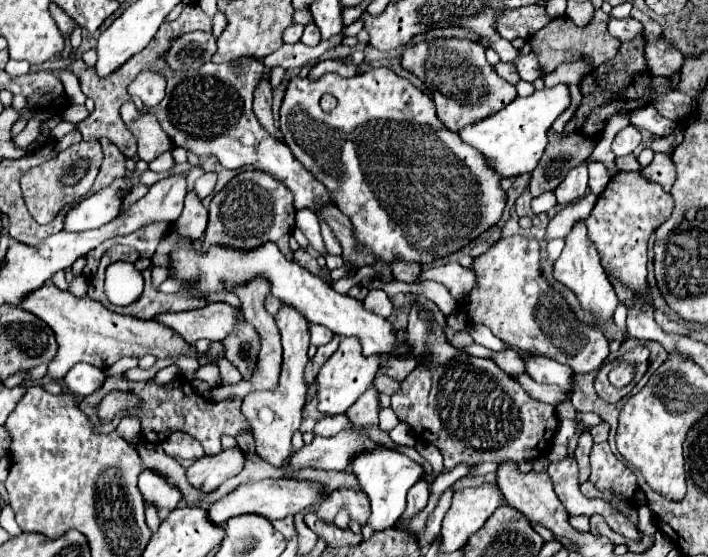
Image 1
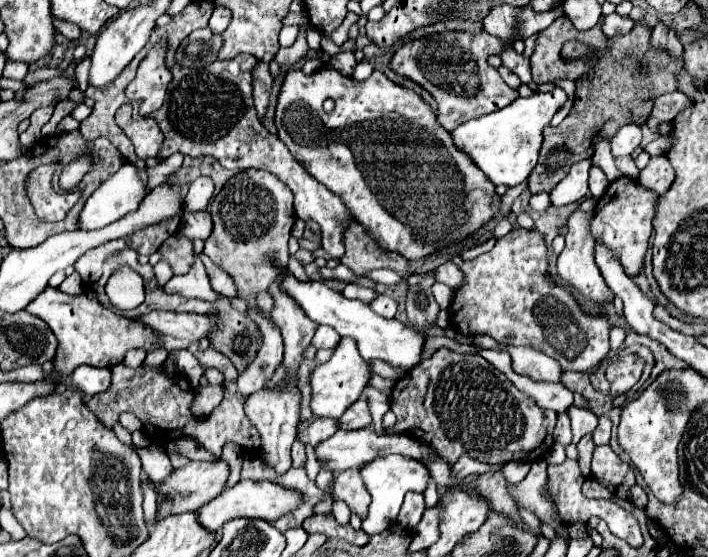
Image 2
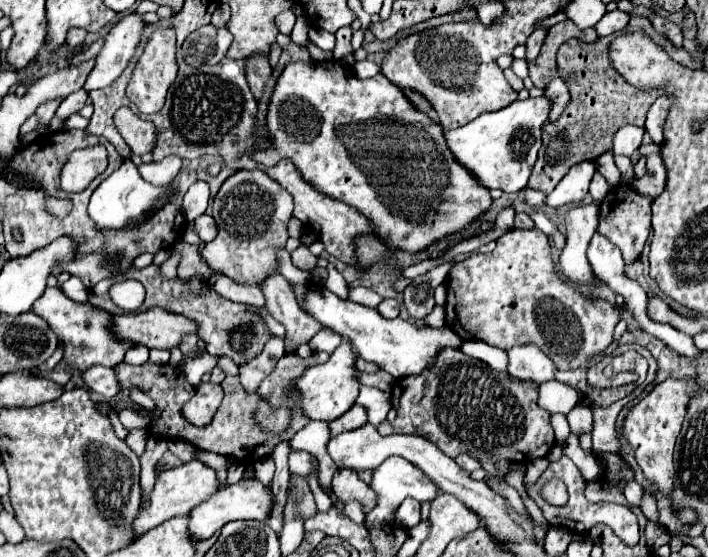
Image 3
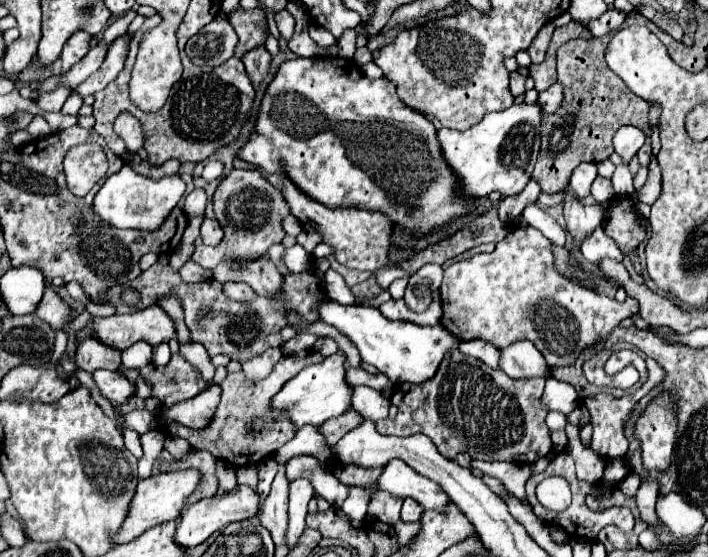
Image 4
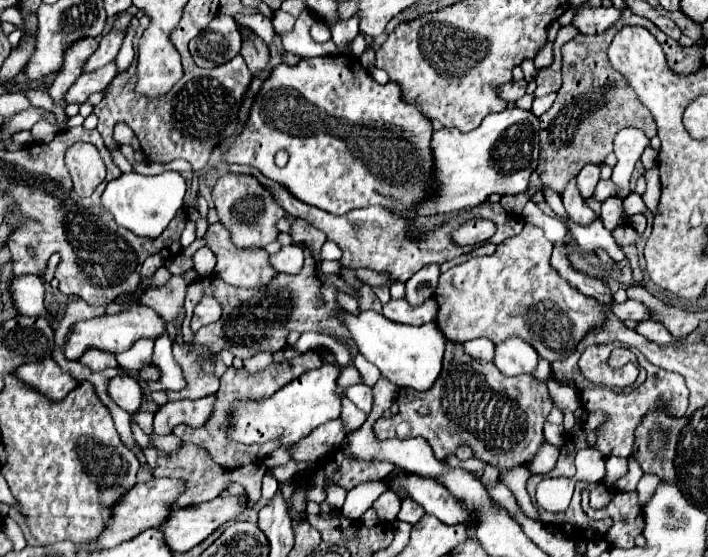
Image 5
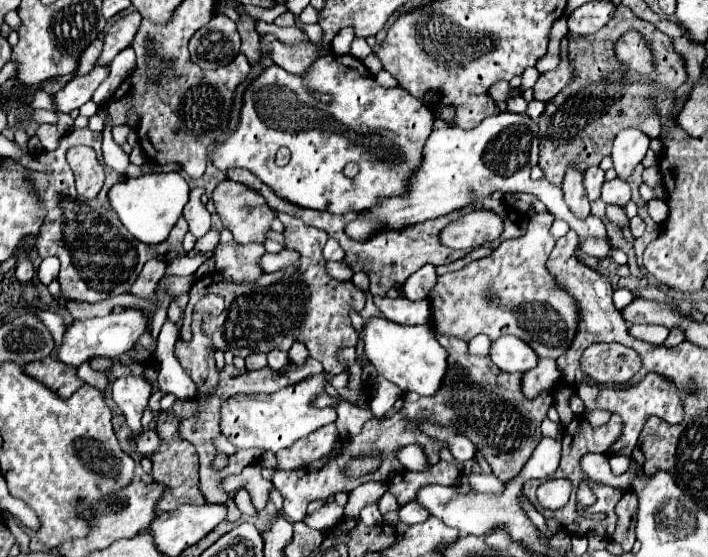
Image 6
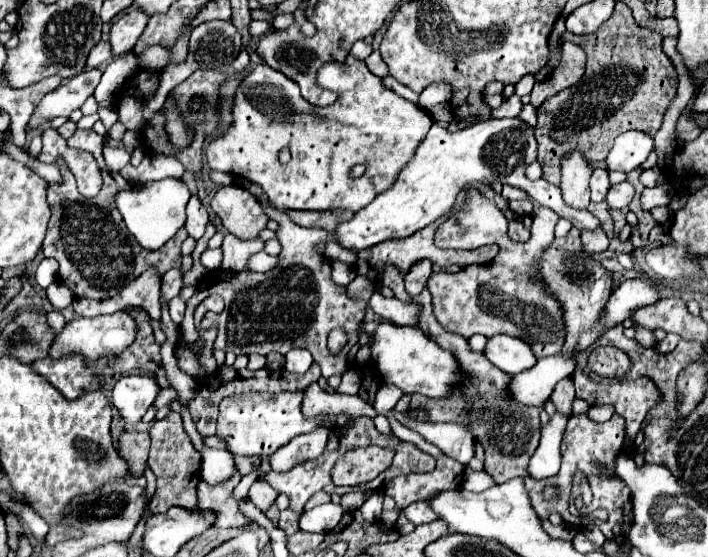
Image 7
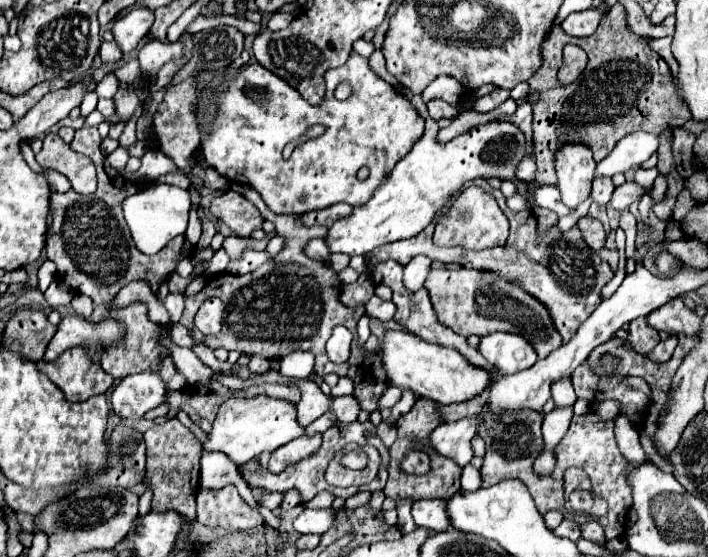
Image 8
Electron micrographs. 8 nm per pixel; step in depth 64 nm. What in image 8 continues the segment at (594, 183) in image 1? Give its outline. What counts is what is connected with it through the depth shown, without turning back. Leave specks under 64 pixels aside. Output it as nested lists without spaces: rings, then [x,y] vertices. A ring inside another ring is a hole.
[[[624,182],[622,186],[616,186],[612,200],[610,200],[610,206],[616,208],[616,210],[626,210],[644,192],[648,192],[648,190],[638,186],[636,182]]]

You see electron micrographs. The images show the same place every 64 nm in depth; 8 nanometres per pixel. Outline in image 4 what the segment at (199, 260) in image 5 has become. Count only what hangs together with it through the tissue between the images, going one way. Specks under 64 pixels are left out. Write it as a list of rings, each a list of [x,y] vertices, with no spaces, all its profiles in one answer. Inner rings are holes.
[[[232,170],[214,192],[214,216],[224,228],[224,238],[218,246],[196,246],[192,258],[202,268],[214,268],[220,262],[260,260],[272,244],[280,244],[286,236],[282,220],[288,216],[288,202],[262,176],[260,170]]]

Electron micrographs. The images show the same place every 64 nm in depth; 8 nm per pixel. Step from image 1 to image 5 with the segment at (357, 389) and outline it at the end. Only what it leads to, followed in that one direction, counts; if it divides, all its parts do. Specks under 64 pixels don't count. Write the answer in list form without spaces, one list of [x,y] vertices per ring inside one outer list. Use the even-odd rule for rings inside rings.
[[[324,362],[320,368],[304,372],[304,376],[292,380],[266,400],[238,402],[232,412],[234,416],[232,438],[242,444],[262,444],[272,438],[280,438],[284,446],[296,444],[300,438],[308,436],[320,424],[340,416],[342,396],[338,376],[340,376],[338,362]]]

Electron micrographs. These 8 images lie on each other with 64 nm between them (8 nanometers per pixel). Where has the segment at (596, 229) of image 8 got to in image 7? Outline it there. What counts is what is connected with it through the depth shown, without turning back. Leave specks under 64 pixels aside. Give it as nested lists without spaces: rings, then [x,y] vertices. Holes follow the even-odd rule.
[[[598,228],[598,230],[584,230],[582,232],[582,242],[584,242],[584,250],[590,252],[590,256],[608,250],[608,244],[610,244],[610,240],[604,234],[602,228]]]

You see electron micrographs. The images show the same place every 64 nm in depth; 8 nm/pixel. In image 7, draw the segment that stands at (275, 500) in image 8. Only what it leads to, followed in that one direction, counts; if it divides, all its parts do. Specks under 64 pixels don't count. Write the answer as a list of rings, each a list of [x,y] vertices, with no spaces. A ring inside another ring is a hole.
[[[256,480],[252,486],[250,486],[250,500],[256,504],[256,508],[258,510],[262,510],[262,512],[266,512],[270,506],[272,506],[272,502],[276,500],[276,496],[278,496],[278,492],[270,486],[270,484],[266,484],[266,480]]]

